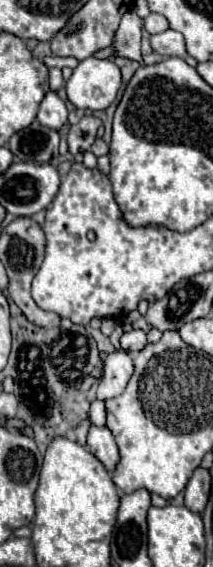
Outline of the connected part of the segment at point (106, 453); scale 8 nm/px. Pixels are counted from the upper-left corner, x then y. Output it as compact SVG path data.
M90 425L90 431L88 431L88 449L94 457L98 457L104 467L108 471L112 471L120 459L120 453L118 453L118 447L114 443L114 435L108 427L96 427L96 425Z

